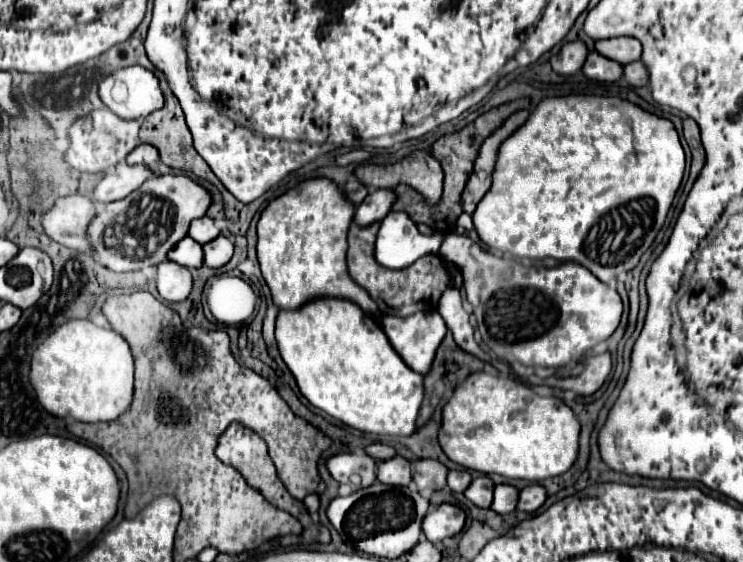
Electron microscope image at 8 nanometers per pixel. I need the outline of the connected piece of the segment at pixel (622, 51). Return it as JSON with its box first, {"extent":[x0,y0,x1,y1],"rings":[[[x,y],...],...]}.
{"extent":[596,37,642,65],"rings":[[[618,37],[618,39],[602,39],[596,41],[596,51],[608,59],[618,61],[620,65],[628,65],[638,61],[642,55],[642,45],[634,37]]]}

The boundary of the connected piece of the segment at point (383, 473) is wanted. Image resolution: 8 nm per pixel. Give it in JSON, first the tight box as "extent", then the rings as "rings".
{"extent":[378,457,412,485],"rings":[[[392,457],[388,461],[378,461],[378,481],[386,485],[408,485],[412,481],[412,463],[404,457]]]}

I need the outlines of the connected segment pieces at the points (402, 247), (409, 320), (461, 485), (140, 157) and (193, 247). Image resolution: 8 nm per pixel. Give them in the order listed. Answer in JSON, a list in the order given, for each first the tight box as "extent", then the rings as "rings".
[{"extent":[376,211,442,269],"rings":[[[392,211],[380,223],[376,239],[376,261],[388,269],[404,269],[416,259],[438,253],[442,235],[422,235],[404,211]]]},{"extent":[382,311,446,375],"rings":[[[432,311],[432,313],[414,313],[410,317],[396,317],[396,315],[388,315],[382,319],[382,329],[388,335],[392,347],[396,349],[396,353],[404,359],[404,363],[414,369],[420,375],[426,375],[430,371],[434,353],[440,345],[440,341],[446,335],[446,323],[444,319]]]},{"extent":[448,471,472,491],"rings":[[[450,471],[448,473],[448,487],[452,491],[466,491],[466,487],[472,483],[472,475],[468,471]]]},{"extent":[126,145,158,165],"rings":[[[138,145],[130,151],[130,155],[126,157],[126,163],[136,165],[136,163],[144,163],[144,165],[152,165],[158,161],[158,151],[152,145]]]},{"extent":[168,237,204,269],"rings":[[[184,237],[182,241],[178,241],[178,245],[174,245],[174,249],[170,249],[168,261],[174,261],[188,269],[202,267],[202,263],[204,263],[202,245],[196,243],[192,237]]]}]

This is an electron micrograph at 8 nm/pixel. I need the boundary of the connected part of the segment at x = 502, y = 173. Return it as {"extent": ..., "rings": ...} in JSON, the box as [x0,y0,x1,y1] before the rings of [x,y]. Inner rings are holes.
{"extent":[472,95,684,283],"rings":[[[566,95],[566,97],[550,97],[536,105],[536,109],[530,113],[526,125],[522,129],[514,131],[502,145],[496,161],[496,169],[492,173],[492,187],[486,193],[486,197],[478,203],[472,219],[478,237],[484,245],[492,249],[500,249],[506,253],[512,253],[514,257],[530,257],[530,259],[546,259],[554,257],[560,261],[576,261],[590,269],[600,281],[608,283],[612,277],[628,273],[634,269],[642,257],[642,253],[652,245],[656,233],[666,221],[668,209],[672,205],[672,199],[682,183],[684,177],[684,149],[680,145],[678,133],[672,125],[672,121],[658,117],[654,113],[648,113],[640,109],[638,105],[620,99],[620,97],[596,97],[596,95]],[[618,251],[624,251],[626,257],[618,257]]]}

